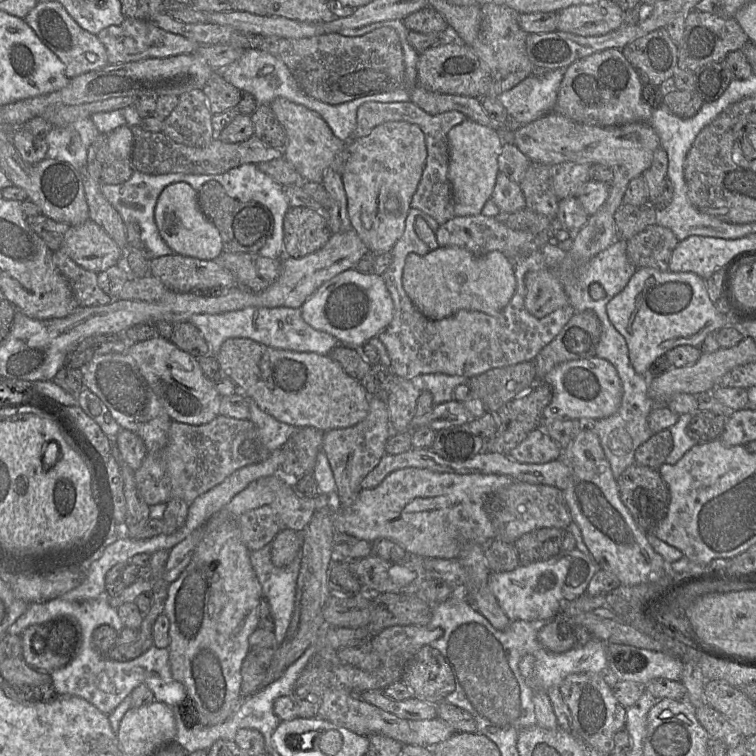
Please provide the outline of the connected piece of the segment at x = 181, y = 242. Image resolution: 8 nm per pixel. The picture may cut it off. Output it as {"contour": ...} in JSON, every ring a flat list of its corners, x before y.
{"contour":[[177,182,164,188,157,199,154,218,160,236,175,254,213,260,222,253,220,233,201,212,196,191,189,184]]}

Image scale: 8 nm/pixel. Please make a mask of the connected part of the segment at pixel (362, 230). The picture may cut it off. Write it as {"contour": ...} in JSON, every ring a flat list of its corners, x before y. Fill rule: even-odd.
{"contour":[[405,121,385,122,374,127,367,136,347,142,341,176,348,217,368,252,376,256,391,252,402,236,426,156,423,132,417,125]]}

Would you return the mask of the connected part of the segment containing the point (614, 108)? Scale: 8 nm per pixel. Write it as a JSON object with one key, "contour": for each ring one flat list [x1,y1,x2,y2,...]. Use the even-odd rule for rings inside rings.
{"contour":[[612,48,570,64,564,73,554,111,575,122,612,127,649,122,654,109,642,97,643,82,622,50]]}

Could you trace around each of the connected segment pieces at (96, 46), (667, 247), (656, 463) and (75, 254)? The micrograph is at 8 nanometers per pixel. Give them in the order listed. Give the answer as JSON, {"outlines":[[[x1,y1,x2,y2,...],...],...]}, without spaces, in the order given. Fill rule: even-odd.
{"outlines":[[[38,2,23,20,60,59,68,79,108,65,106,49,98,37,81,28,59,2]],[[654,224,626,242,627,257,637,269,650,267,668,271,671,255,679,240,669,228]],[[669,429,654,433,635,451,635,463,658,470,666,463,673,447,673,438]],[[90,219,71,227,58,250,62,250,79,266,97,274,123,263,123,250]]]}

